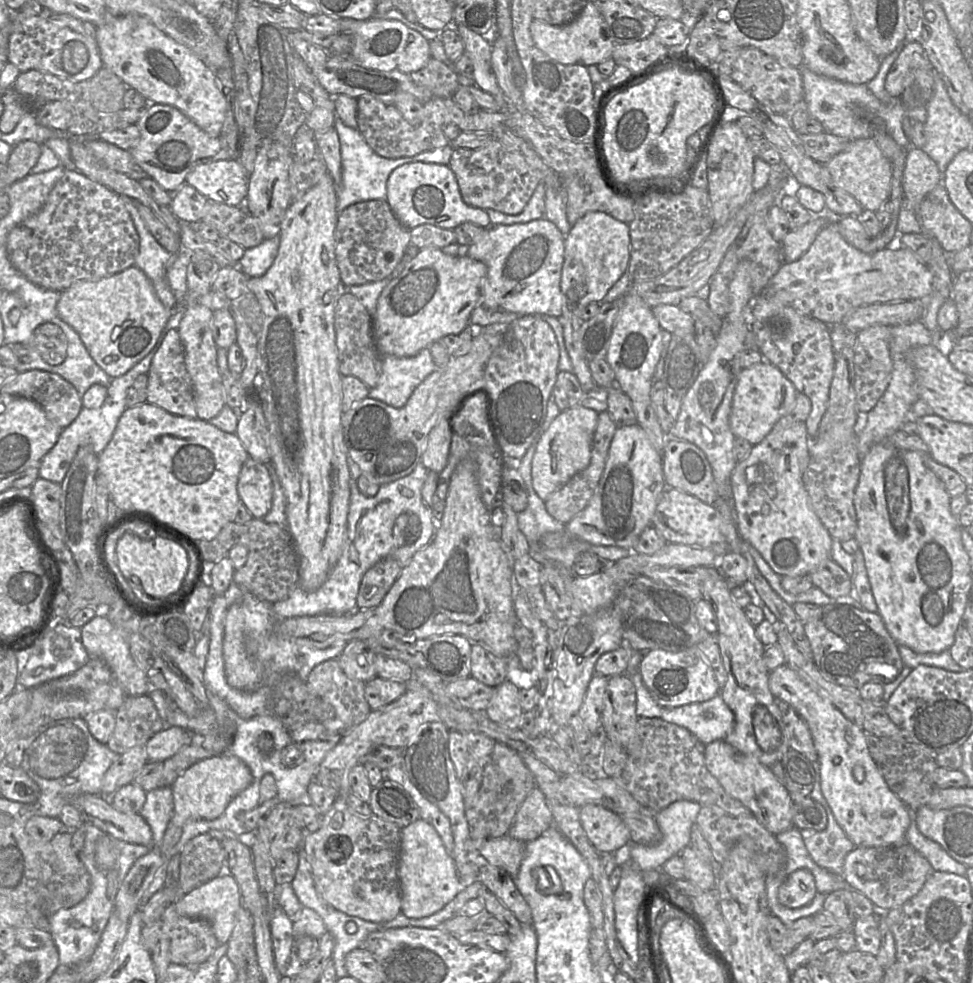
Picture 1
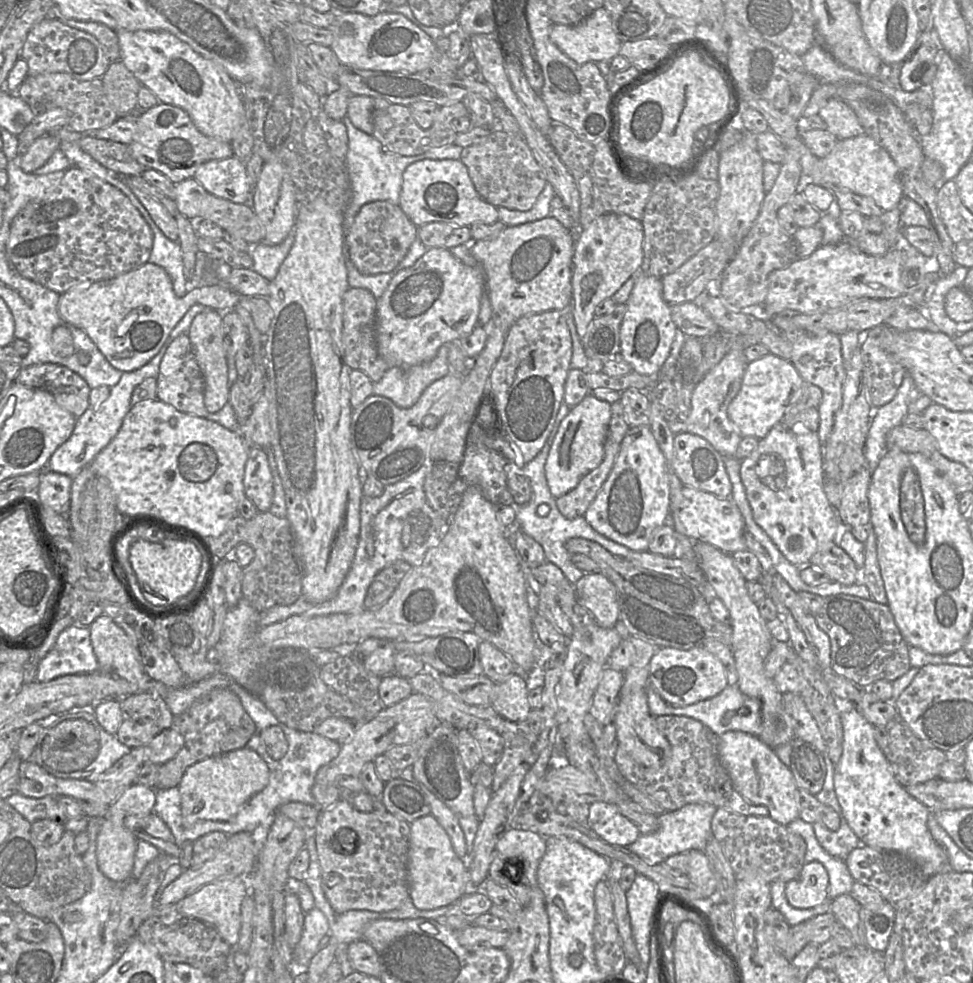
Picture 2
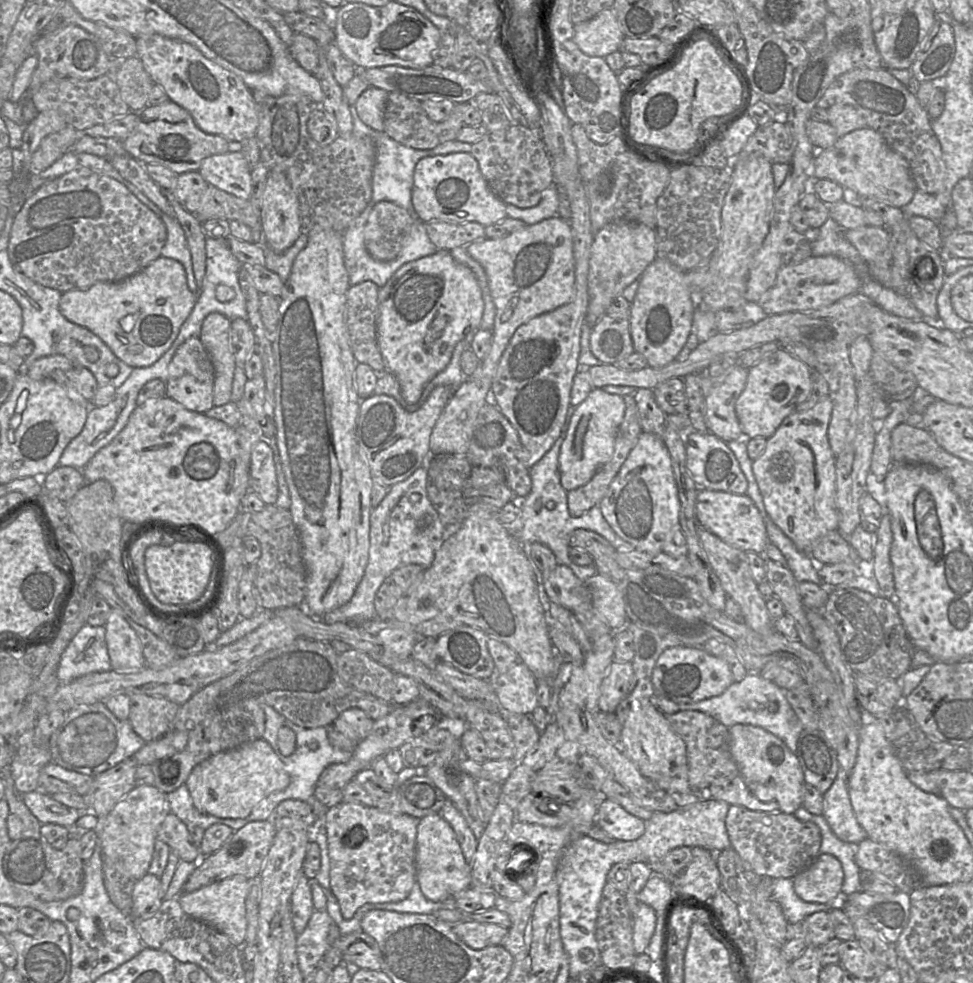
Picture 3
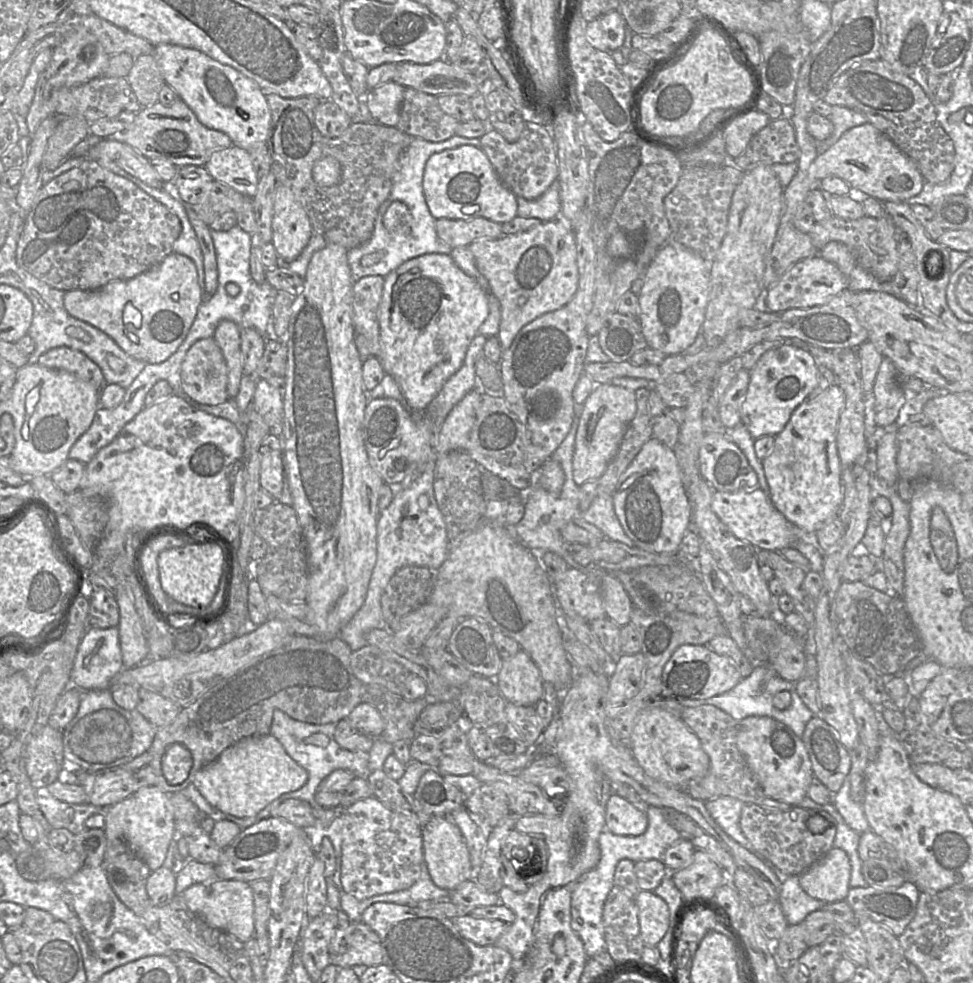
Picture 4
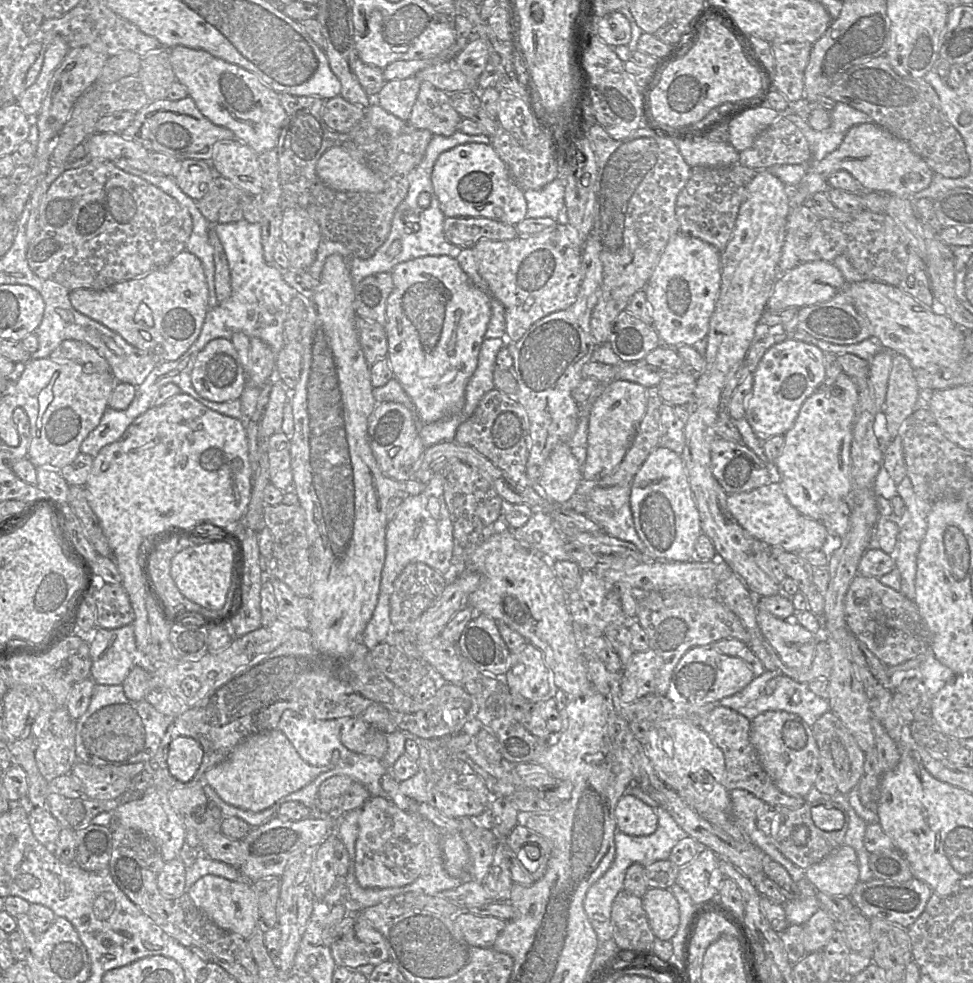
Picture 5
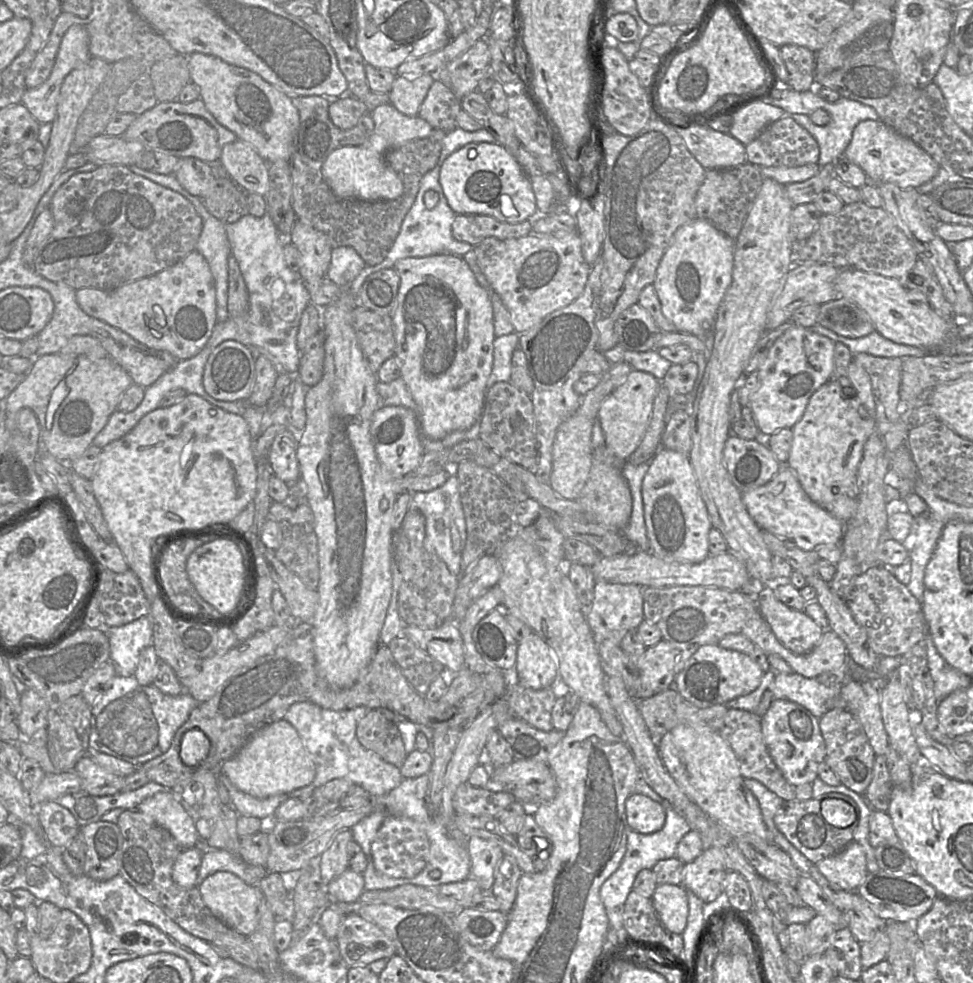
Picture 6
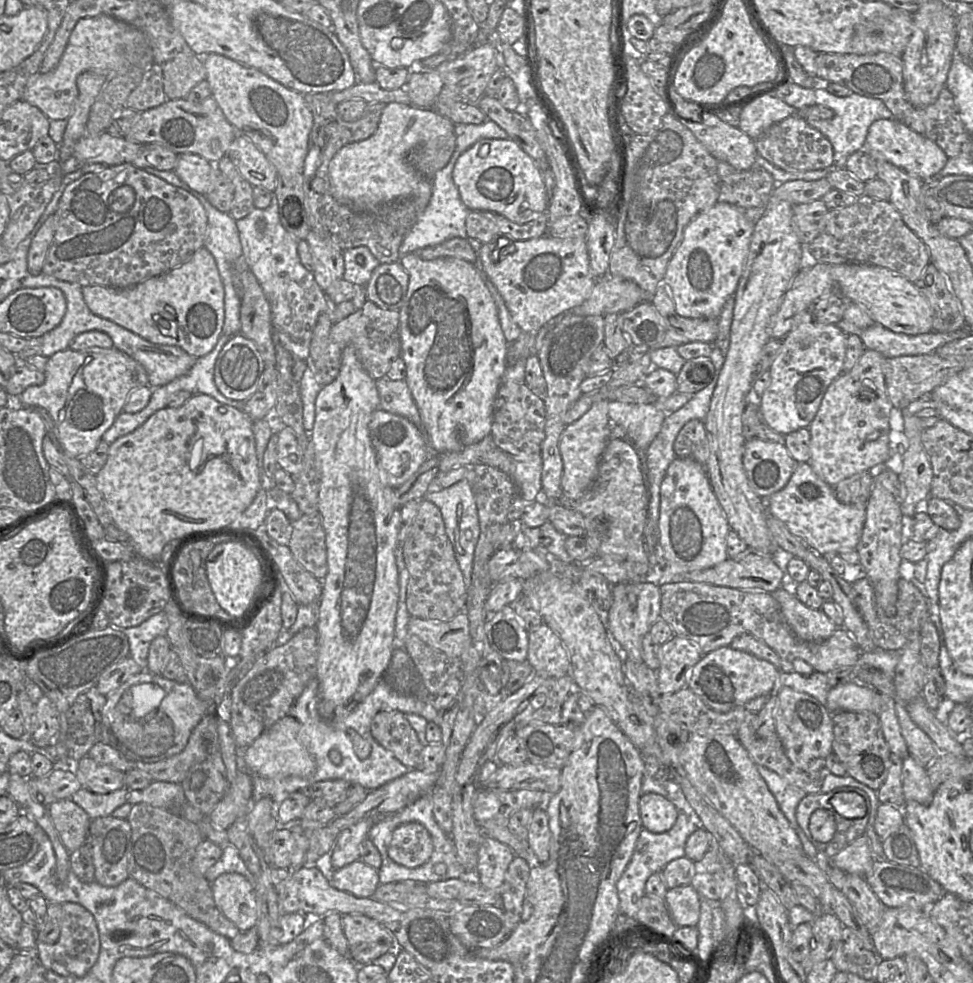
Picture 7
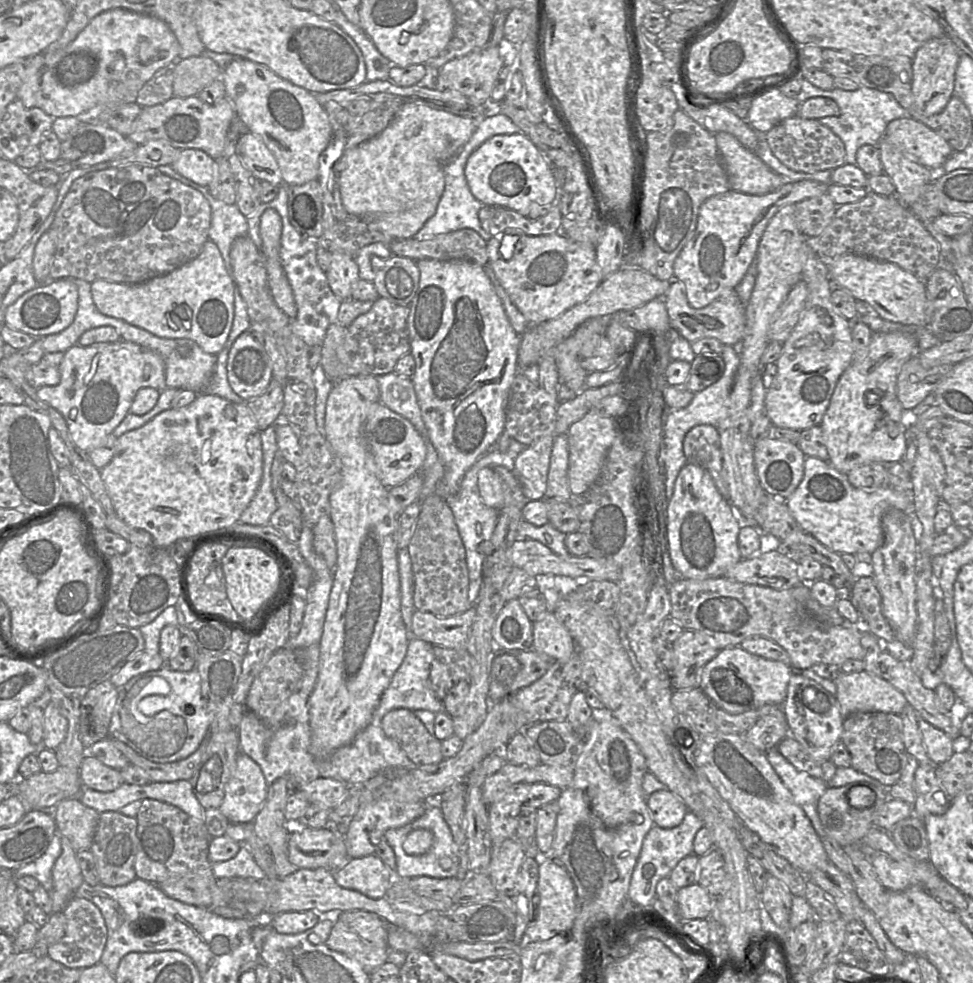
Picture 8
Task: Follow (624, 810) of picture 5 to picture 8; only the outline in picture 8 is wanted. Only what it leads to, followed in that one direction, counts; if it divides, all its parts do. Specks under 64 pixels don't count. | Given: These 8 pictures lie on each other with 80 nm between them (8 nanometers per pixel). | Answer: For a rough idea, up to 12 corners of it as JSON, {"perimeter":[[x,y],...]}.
{"perimeter":[[671,790],[647,796],[654,825],[674,828],[688,807]]}

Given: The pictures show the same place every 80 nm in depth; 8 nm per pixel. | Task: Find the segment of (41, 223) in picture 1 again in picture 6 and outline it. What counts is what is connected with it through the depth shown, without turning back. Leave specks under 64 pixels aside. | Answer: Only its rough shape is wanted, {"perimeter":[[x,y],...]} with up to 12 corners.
{"perimeter":[[105,165],[53,195],[33,270],[113,290],[196,251],[181,194]]}

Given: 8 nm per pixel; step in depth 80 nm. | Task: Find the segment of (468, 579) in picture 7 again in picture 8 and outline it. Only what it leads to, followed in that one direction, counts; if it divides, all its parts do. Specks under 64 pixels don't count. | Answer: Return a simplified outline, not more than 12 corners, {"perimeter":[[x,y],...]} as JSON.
{"perimeter":[[487,451],[444,499],[466,550],[468,598],[474,605],[498,510],[479,494],[489,465],[514,472],[517,453]]}

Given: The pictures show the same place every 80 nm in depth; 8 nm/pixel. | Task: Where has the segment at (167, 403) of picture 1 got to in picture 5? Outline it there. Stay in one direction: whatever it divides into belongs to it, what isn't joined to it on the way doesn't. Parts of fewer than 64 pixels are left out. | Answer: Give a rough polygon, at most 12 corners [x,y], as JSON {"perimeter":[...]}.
{"perimeter":[[229,339],[198,353],[191,383],[202,398],[240,398],[247,379]]}

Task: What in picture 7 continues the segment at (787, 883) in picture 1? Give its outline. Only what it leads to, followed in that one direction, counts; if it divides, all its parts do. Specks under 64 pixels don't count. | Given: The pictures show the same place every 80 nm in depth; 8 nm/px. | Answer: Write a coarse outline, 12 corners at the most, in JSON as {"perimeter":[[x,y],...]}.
{"perimeter":[[862,835],[834,855],[830,864],[866,876],[874,863]]}

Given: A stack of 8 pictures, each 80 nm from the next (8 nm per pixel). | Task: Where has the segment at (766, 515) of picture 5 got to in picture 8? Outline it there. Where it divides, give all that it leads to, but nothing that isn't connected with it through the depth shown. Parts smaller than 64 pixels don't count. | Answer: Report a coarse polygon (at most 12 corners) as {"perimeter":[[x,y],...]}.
{"perimeter":[[806,457],[785,502],[839,554],[873,553],[883,514],[914,511],[912,489],[855,488]]}

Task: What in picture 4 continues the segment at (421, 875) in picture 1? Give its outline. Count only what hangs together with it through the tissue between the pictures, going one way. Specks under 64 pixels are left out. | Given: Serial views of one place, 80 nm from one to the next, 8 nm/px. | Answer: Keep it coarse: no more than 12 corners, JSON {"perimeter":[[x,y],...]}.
{"perimeter":[[448,816],[422,824],[432,881],[453,891],[472,879],[465,840]]}

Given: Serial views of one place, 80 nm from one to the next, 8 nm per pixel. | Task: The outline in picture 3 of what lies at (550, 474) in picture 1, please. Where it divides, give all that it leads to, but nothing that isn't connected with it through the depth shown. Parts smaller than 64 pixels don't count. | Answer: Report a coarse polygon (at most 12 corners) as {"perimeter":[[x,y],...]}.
{"perimeter":[[593,388],[560,446],[562,487],[587,484],[614,453],[623,396]]}

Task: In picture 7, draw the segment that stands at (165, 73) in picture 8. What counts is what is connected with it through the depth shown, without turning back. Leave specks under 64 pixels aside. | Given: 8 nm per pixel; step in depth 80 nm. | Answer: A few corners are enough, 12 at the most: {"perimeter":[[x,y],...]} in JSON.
{"perimeter":[[161,68],[144,71],[125,108],[141,113],[167,101]]}

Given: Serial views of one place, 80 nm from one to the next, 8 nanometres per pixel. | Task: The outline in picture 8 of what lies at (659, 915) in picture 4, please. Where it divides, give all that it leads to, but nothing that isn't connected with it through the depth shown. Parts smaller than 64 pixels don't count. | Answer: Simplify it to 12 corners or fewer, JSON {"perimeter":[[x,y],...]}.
{"perimeter":[[699,884],[677,892],[685,921],[710,918],[716,899]]}

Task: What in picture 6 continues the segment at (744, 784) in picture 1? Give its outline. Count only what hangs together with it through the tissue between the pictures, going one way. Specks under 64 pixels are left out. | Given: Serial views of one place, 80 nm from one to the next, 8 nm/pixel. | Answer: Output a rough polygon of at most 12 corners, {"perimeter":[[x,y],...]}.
{"perimeter":[[773,701],[761,717],[769,754],[796,787],[812,784],[826,746],[804,706]]}

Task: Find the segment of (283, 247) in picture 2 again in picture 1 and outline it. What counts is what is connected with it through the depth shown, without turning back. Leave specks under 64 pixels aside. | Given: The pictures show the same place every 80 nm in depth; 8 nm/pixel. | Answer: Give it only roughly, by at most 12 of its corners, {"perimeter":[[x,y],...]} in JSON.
{"perimeter":[[279,236],[246,249],[237,267],[249,277],[273,264]]}

